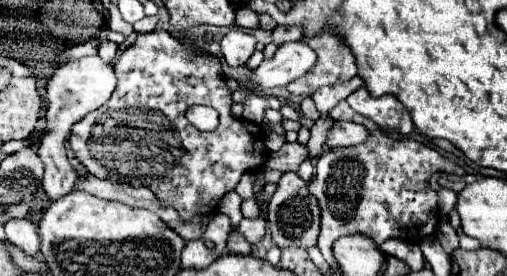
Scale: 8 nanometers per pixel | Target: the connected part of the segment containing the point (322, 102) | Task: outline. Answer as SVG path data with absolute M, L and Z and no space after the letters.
M354 76L350 82L344 82L344 84L338 84L338 86L324 86L322 90L318 90L312 100L316 102L316 108L322 116L326 116L340 100L344 100L352 90L356 90L356 86L362 86L362 78Z

